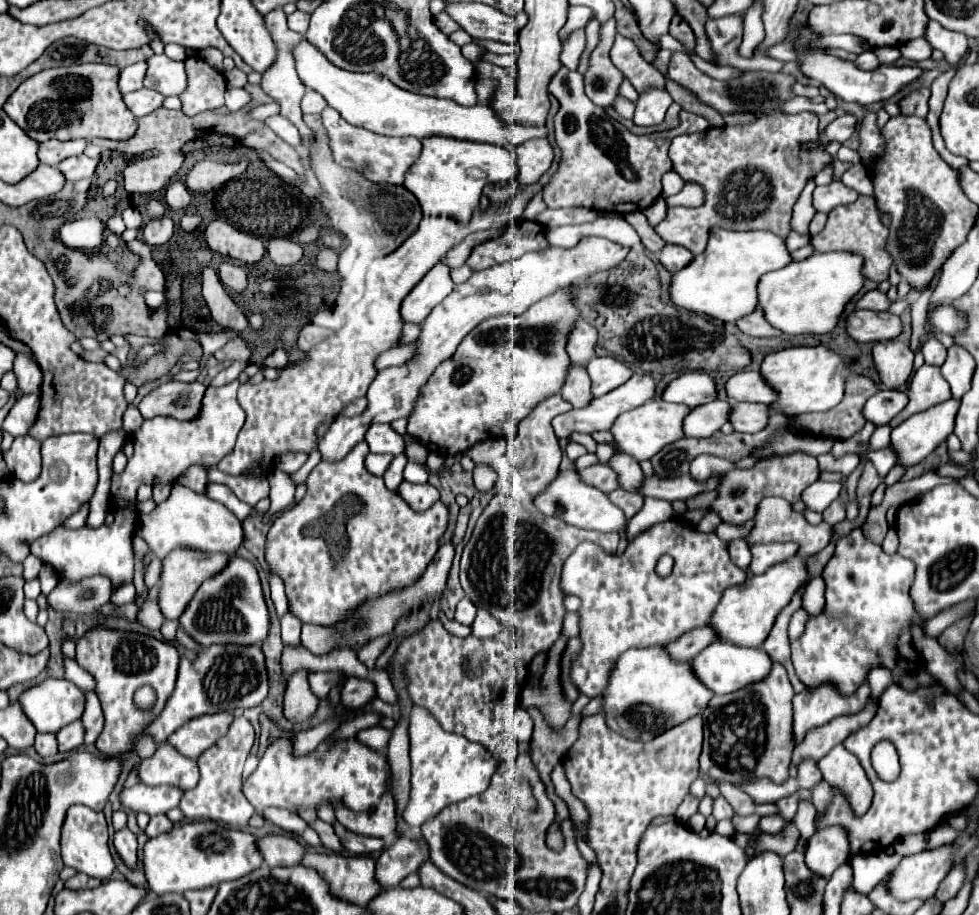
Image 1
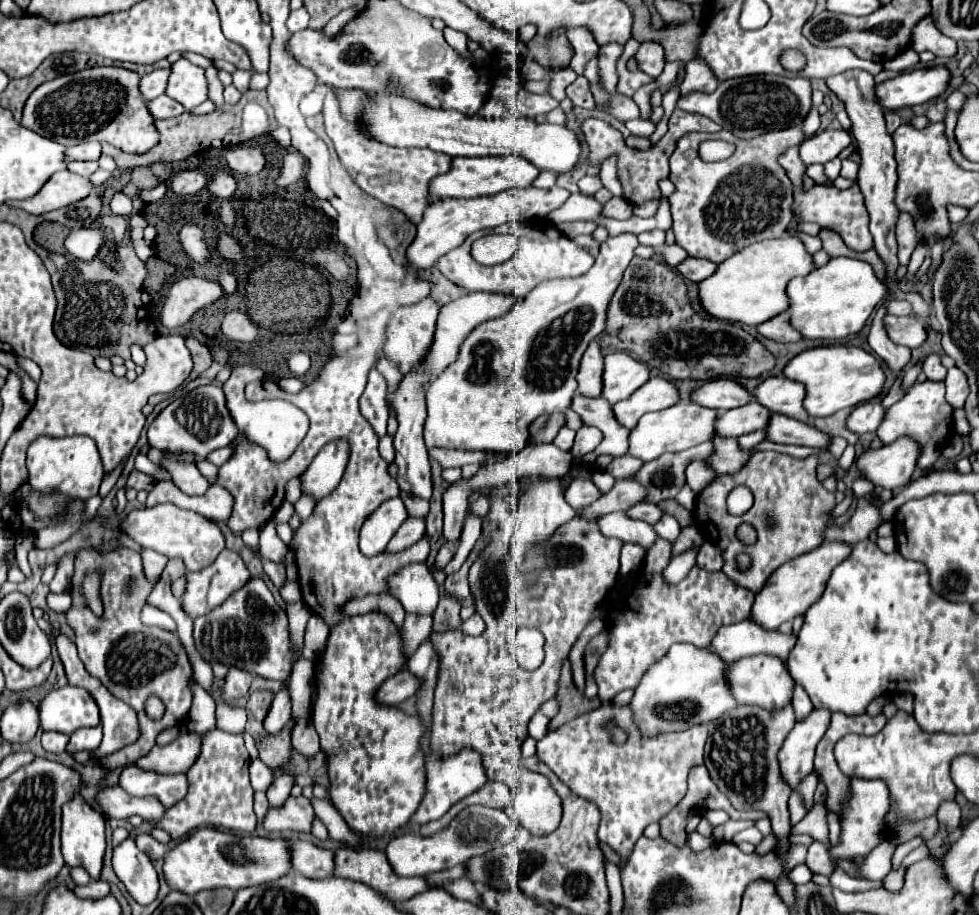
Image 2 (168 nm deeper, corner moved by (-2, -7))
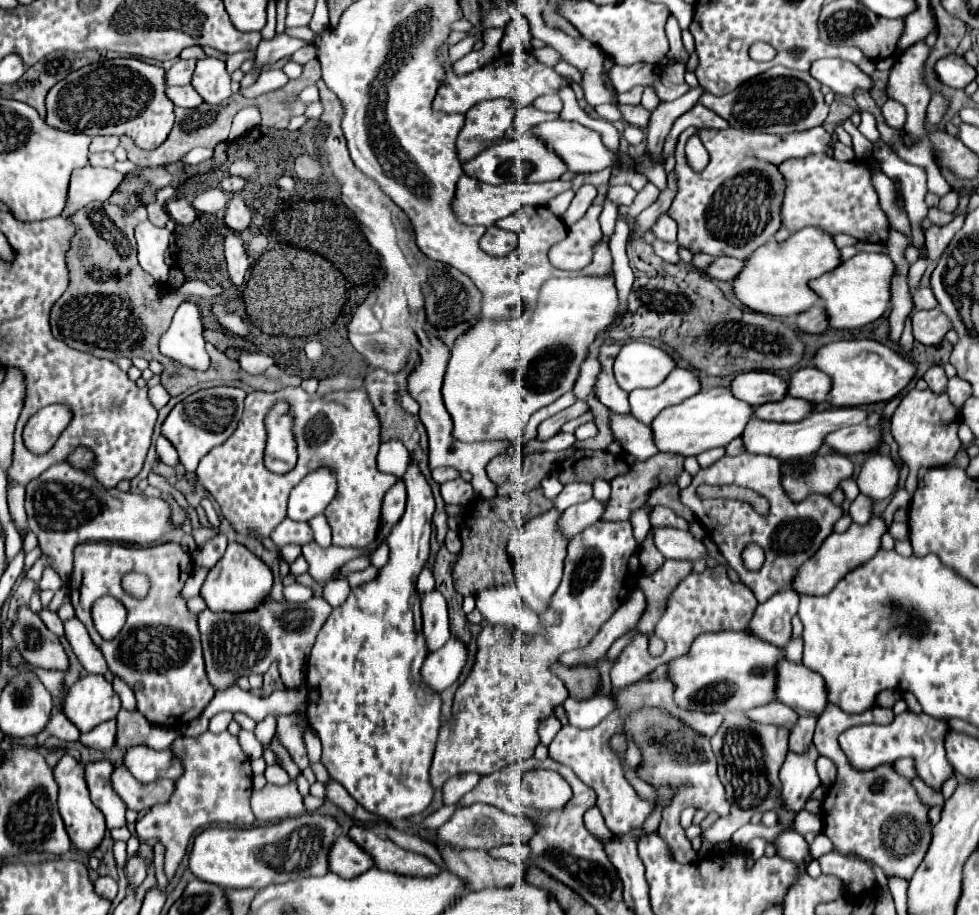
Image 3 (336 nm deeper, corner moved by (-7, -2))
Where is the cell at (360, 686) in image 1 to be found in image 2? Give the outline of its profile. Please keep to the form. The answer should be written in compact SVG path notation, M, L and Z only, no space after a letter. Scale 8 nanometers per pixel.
M403 669L403 671L399 671L397 675L389 677L389 679L377 689L375 701L377 701L379 705L397 705L397 703L413 697L415 691L417 691L417 687L419 687L419 685L417 685L417 679L415 679L407 669Z

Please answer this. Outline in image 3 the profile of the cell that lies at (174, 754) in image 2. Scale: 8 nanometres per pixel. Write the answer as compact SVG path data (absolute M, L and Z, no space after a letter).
M132 746L126 750L124 766L130 774L140 782L154 782L160 778L176 780L180 776L180 760L172 754L172 750L152 750L148 746Z

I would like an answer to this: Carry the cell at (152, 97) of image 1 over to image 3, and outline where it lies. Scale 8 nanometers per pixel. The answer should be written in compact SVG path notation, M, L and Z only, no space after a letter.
M168 86L166 94L168 98L172 98L176 106L184 106L184 108L196 108L204 102L202 96L192 86Z

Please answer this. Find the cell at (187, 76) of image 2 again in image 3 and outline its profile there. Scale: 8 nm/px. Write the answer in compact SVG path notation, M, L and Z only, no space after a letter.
M202 58L196 64L196 78L192 78L192 86L198 94L202 94L204 102L220 104L222 100L226 100L232 94L230 84L232 80L222 60Z

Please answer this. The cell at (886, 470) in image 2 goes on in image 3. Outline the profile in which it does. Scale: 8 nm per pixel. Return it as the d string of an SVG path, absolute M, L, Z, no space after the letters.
M880 452L868 454L858 476L860 494L868 496L872 502L880 502L896 492L898 480L900 470L890 456L882 456Z

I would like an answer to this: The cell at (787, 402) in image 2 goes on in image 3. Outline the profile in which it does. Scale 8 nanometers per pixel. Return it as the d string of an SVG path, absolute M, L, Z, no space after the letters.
M800 368L796 370L790 378L788 378L788 396L794 398L810 398L810 402L824 402L830 388L832 388L832 380L828 374L824 374L822 370L816 368Z

